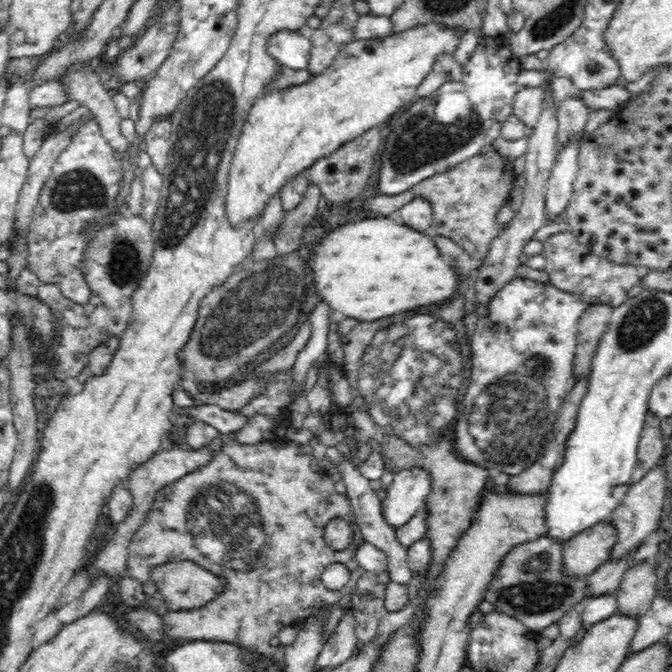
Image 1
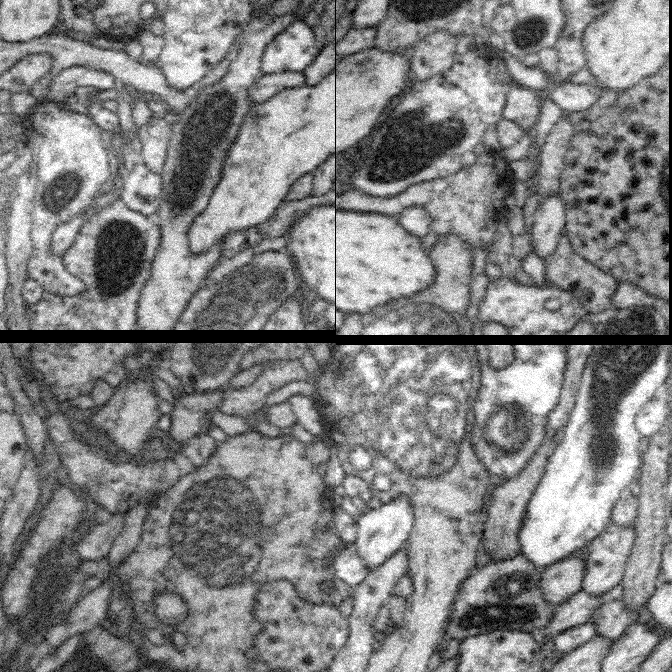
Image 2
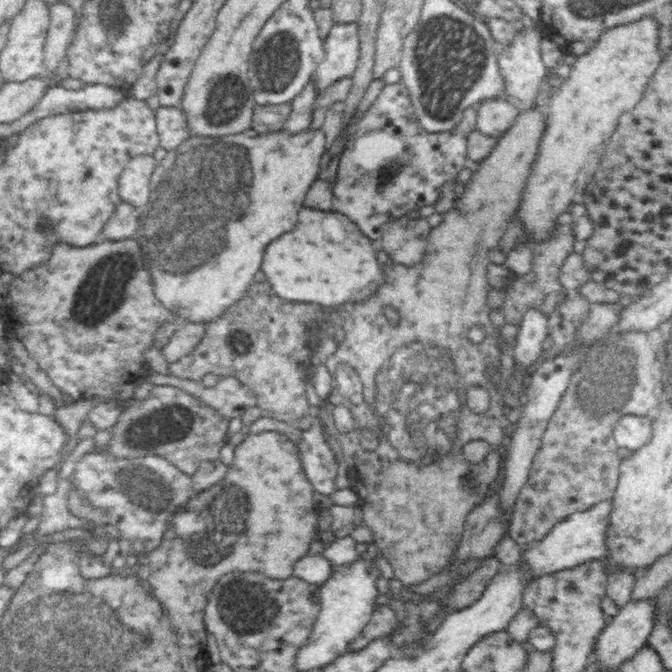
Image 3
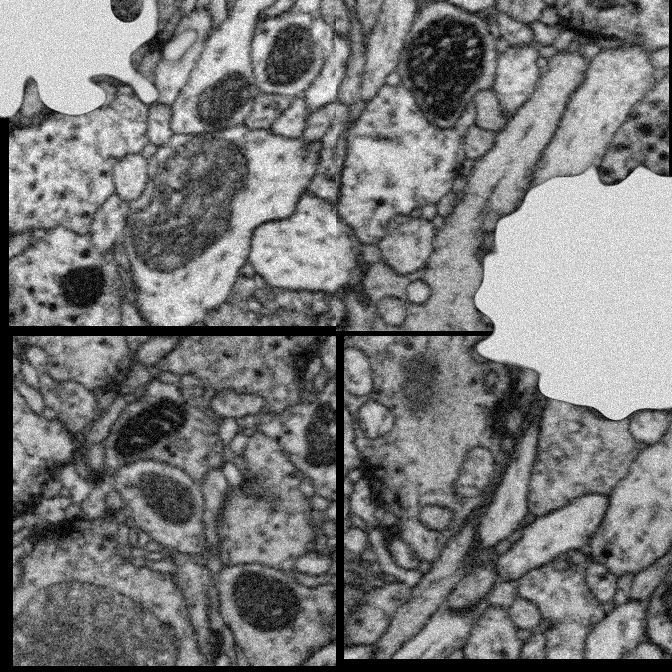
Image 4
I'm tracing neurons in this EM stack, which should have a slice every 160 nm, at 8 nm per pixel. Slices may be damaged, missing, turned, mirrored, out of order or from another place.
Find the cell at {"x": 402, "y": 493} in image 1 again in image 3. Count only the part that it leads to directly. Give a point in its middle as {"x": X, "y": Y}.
{"x": 348, "y": 598}

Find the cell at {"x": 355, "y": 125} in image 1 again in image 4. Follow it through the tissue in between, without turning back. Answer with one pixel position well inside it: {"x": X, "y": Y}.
{"x": 234, "y": 180}

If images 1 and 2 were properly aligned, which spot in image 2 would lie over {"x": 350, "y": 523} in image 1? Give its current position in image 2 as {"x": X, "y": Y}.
{"x": 342, "y": 534}

